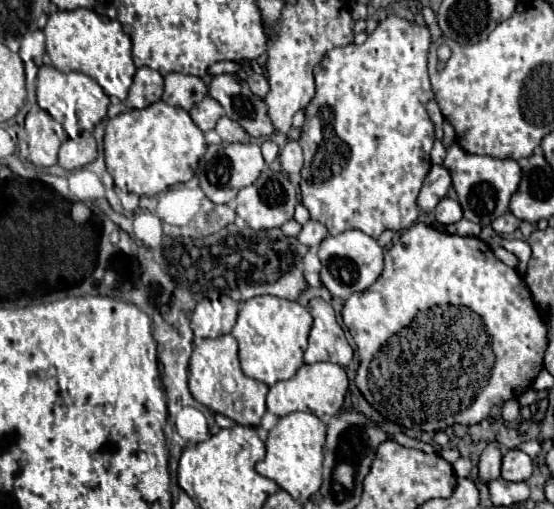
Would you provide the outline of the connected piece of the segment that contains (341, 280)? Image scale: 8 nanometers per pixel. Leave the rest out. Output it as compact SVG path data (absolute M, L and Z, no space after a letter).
M359 229L325 237L319 245L317 255L321 261L321 283L329 289L333 297L341 297L341 299L347 299L353 293L365 291L379 279L383 271L383 249L373 237L365 235Z

